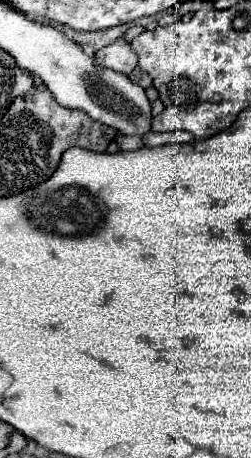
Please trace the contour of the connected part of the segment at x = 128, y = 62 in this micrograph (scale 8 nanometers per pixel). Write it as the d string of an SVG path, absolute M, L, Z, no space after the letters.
M118 38L116 42L96 52L96 62L110 70L130 74L136 68L136 52L132 50L130 42L126 42L124 38Z

